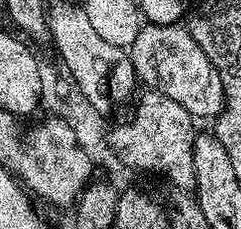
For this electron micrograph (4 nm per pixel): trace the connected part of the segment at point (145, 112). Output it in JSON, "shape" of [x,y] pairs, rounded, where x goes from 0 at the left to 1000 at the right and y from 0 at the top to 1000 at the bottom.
{"shape":[[[631,397],[589,402],[589,424],[564,428],[568,480],[552,493],[539,528],[506,546],[477,541],[448,568],[448,638],[465,681],[519,703],[535,738],[672,738],[710,786],[734,803],[730,821],[751,834],[809,830],[809,677],[801,672],[801,607],[809,594],[809,520],[726,432],[693,432],[693,415],[639,406]]]}

